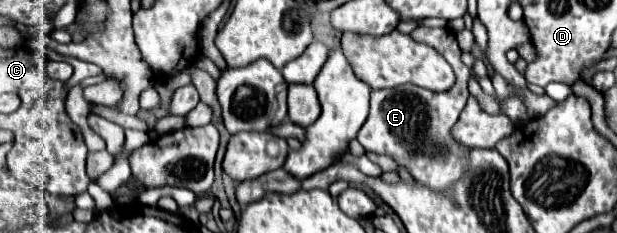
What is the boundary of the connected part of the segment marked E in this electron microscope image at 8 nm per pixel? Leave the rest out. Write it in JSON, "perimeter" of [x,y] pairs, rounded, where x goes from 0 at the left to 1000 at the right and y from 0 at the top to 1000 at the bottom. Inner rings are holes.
{"perimeter":[[[676,116],[666,133],[666,159],[673,176],[686,176],[689,193],[699,193],[721,245],[721,262],[737,305],[737,365],[718,399],[682,382],[676,365],[647,365],[640,382],[601,391],[601,485],[579,597],[592,648],[630,665],[640,700],[660,717],[673,777],[718,820],[728,811],[757,734],[760,639],[750,639],[750,622],[737,622],[737,605],[731,605],[731,536],[737,536],[760,425],[757,356],[763,305],[744,253],[747,210],[731,124]]]}

